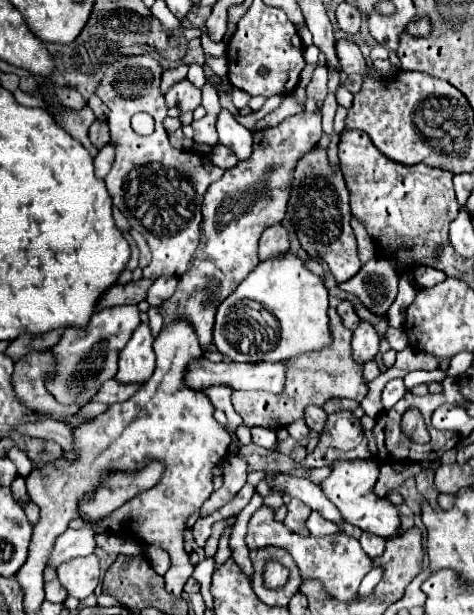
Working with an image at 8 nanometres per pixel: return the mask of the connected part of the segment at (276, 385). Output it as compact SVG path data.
M194 358L186 370L186 384L194 390L224 384L232 386L232 390L266 390L278 394L284 390L286 380L286 364L284 362L260 362L260 364L236 364L236 362L210 362L206 358Z

